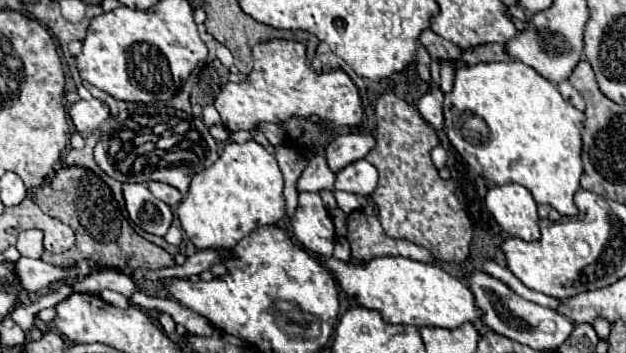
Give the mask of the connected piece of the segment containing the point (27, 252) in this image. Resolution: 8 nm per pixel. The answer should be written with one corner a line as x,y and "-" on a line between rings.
38,229
22,231
22,233
18,235
16,249
20,251
22,257
38,259
38,257
42,255
42,251
44,251
44,247
42,247
42,231
38,231

